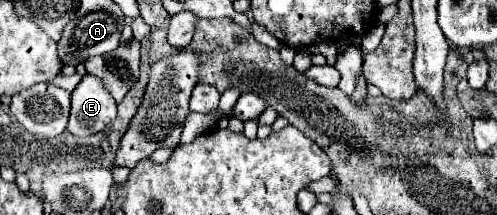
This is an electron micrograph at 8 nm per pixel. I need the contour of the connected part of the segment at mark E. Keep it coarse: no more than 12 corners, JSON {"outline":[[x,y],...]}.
{"outline":[[83,75],[71,93],[69,131],[103,131],[117,103],[103,81]]}

